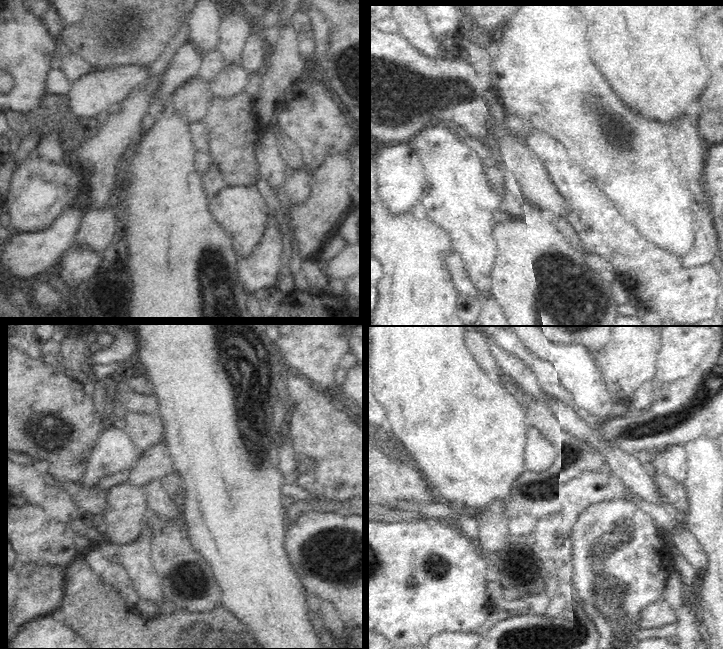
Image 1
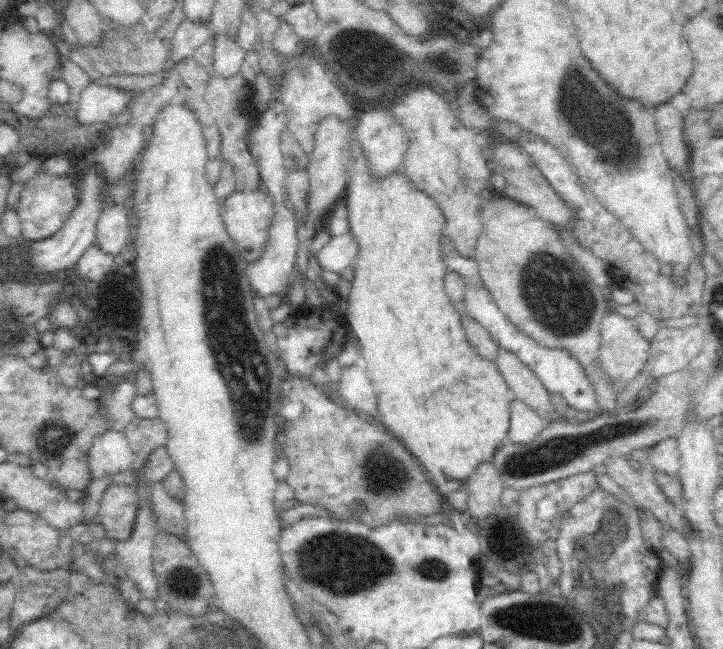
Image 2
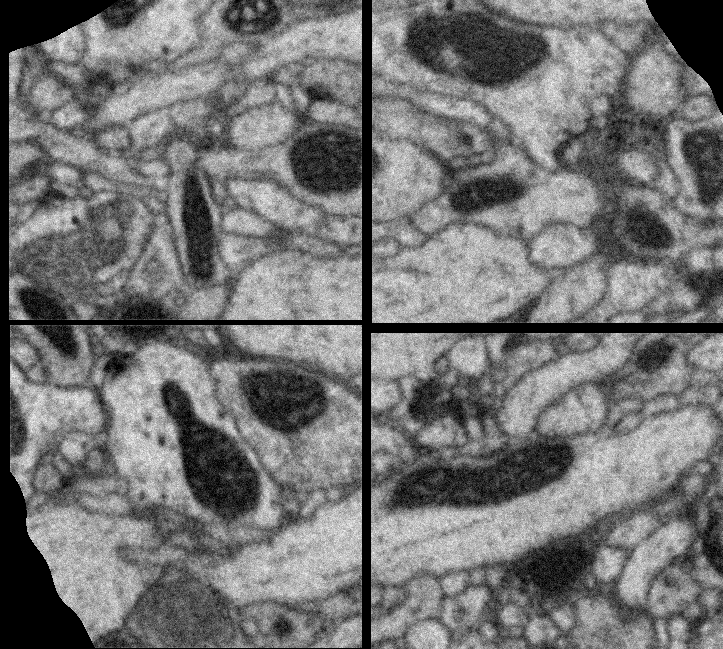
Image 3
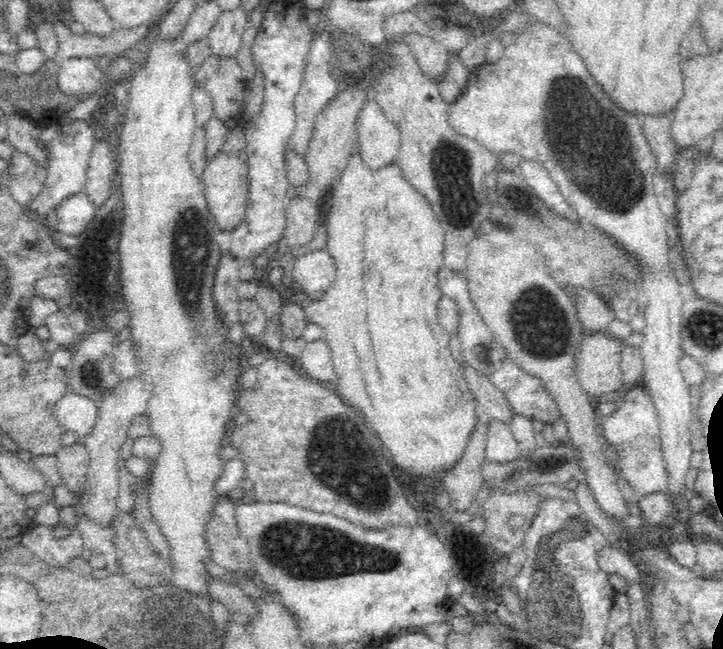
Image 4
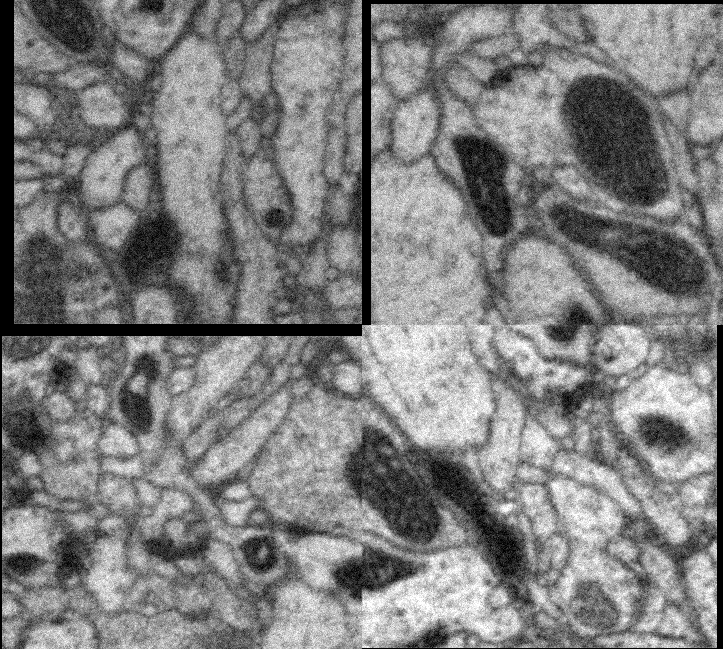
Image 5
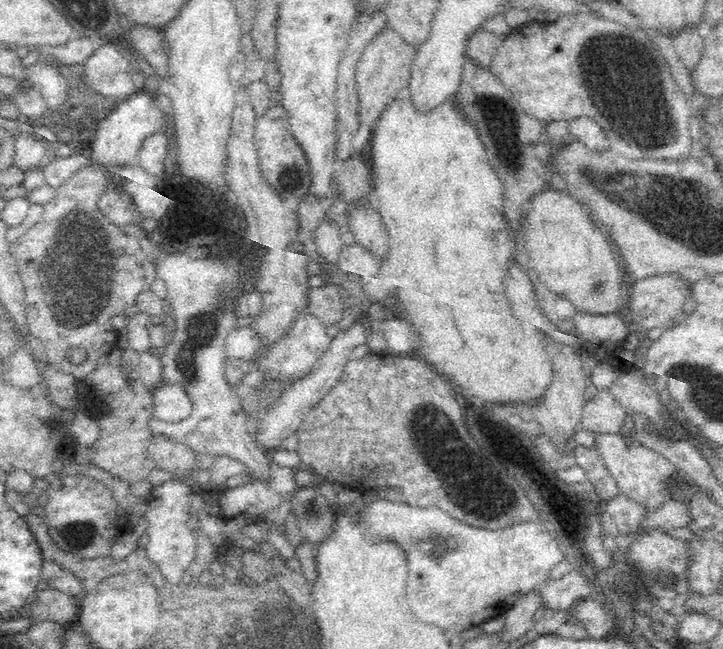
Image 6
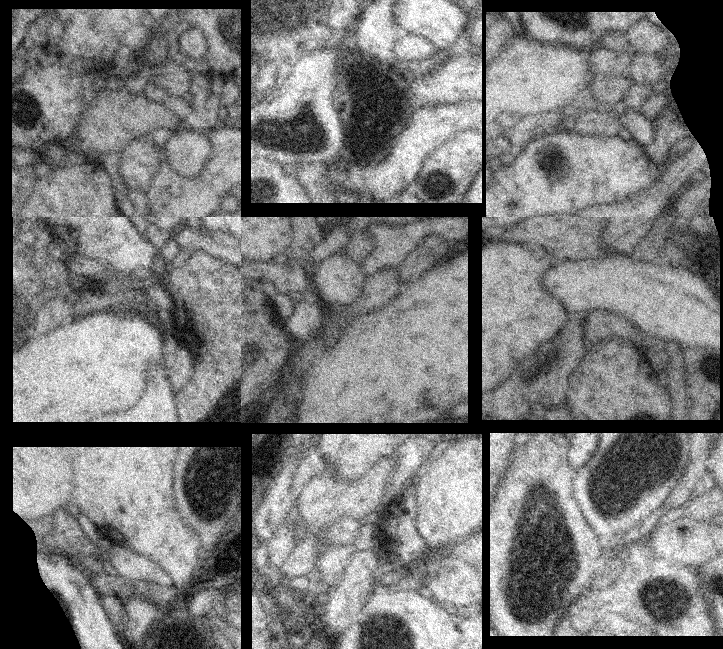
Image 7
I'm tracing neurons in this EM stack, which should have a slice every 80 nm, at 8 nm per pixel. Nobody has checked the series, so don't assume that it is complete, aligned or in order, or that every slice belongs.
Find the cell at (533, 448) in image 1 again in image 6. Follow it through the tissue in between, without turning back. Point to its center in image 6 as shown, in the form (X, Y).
(602, 415)

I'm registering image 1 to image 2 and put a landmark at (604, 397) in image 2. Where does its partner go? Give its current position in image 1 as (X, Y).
(615, 399)

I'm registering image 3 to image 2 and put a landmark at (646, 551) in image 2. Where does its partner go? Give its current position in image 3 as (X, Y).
(69, 197)

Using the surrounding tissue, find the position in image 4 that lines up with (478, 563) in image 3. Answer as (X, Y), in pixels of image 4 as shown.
(124, 339)

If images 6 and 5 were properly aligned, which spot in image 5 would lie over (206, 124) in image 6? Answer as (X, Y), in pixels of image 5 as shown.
(196, 159)

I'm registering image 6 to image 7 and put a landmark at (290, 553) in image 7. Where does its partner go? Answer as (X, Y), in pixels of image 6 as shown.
(594, 452)

